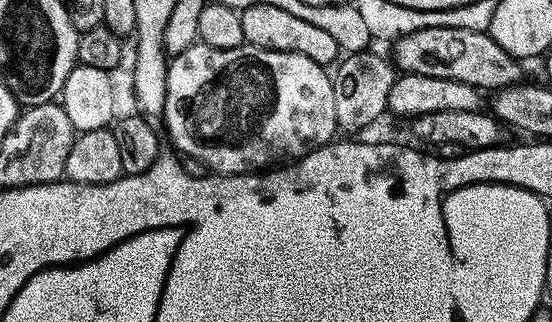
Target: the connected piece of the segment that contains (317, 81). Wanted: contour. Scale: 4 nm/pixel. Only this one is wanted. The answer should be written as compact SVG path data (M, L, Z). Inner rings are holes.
M196 45L170 62L163 108L165 119L169 122L169 135L182 151L182 156L190 155L206 163L210 172L256 175L290 161L303 160L338 138L333 75L307 53L275 51L268 46L260 46L215 49Z

